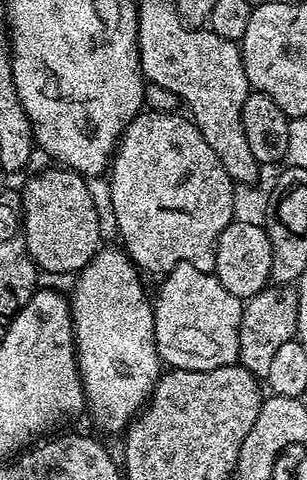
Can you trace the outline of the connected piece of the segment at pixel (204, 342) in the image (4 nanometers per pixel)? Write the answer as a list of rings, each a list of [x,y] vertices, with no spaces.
[[[177,264],[177,268],[173,268],[167,274],[162,275],[159,286],[159,296],[155,296],[153,305],[155,307],[155,343],[157,344],[157,352],[160,359],[168,367],[177,370],[212,370],[213,368],[221,368],[222,366],[233,366],[239,361],[239,329],[241,328],[241,316],[243,315],[244,299],[233,296],[233,292],[228,292],[225,284],[221,284],[221,280],[215,278],[214,273],[206,274],[201,272],[201,268],[193,268],[193,264]]]

